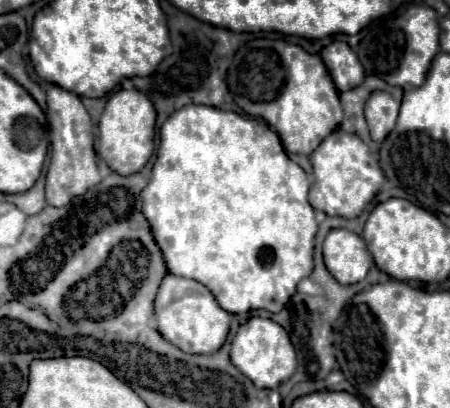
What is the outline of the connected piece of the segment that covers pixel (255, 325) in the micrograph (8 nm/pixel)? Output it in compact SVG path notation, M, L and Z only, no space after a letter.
M250 318L238 328L238 334L232 340L230 358L232 364L244 376L248 376L256 388L278 388L296 370L296 352L288 332L268 318Z

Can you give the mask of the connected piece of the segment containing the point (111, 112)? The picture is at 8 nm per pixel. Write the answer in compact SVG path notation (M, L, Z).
M136 88L114 92L110 100L106 102L106 108L98 124L100 158L120 176L130 176L130 174L140 172L154 152L154 122L156 122L156 112L144 92Z

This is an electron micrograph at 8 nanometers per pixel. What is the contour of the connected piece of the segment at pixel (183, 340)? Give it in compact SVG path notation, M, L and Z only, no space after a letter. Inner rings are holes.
M166 274L158 288L154 310L156 310L158 332L186 354L214 354L226 342L230 328L230 314L222 310L214 294L196 280Z

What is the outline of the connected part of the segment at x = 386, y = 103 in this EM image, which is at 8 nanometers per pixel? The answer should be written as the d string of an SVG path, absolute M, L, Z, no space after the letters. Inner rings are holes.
M374 92L364 108L364 116L370 128L372 140L384 140L396 124L400 104L388 92Z

